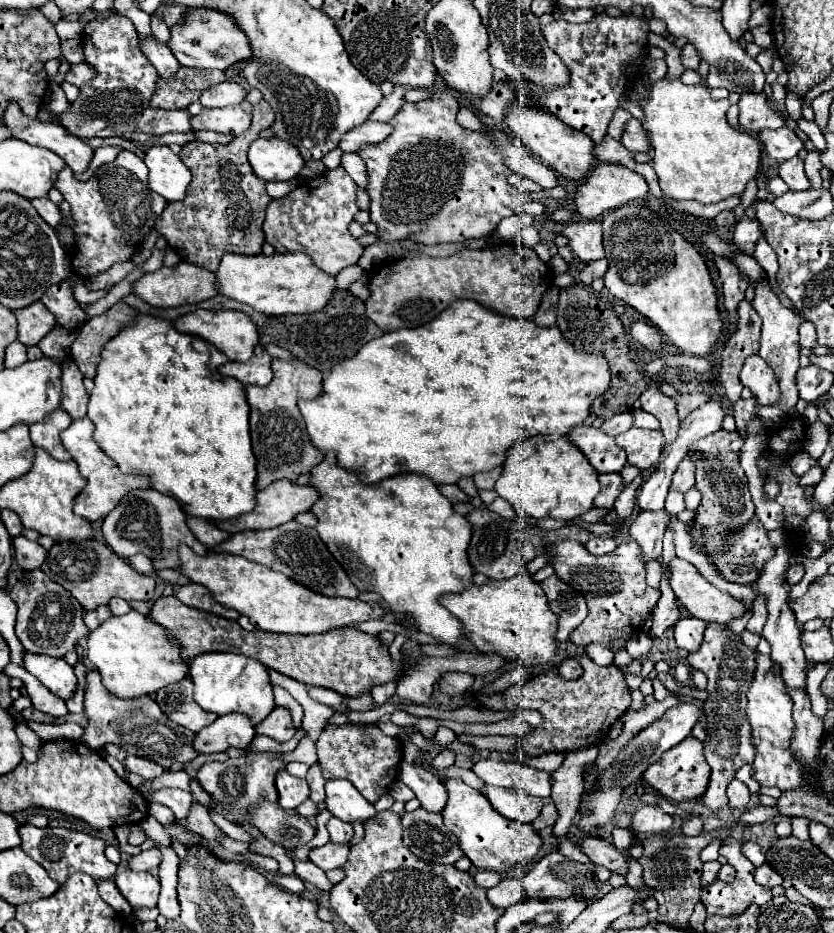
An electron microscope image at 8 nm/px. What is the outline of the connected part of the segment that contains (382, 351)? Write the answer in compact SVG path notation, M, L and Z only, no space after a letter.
M453 301L441 315L437 315L427 325L415 327L415 329L397 329L383 333L379 339L373 339L361 347L357 355L351 359L345 359L343 363L335 365L329 375L323 379L323 391L315 399L301 399L299 409L303 413L309 437L313 441L313 447L319 451L333 451L337 455L337 463L343 469L353 469L359 473L363 481L377 483L381 479L387 479L391 475L399 473L419 473L435 483L457 483L461 477L473 477L479 471L491 471L505 463L507 451L513 443L535 437L535 435L547 435L547 439L559 439L561 435L569 433L573 427L581 425L587 415L589 407L595 397L603 395L609 387L611 373L607 359L601 355L589 355L575 351L561 331L557 327L539 327L531 319L509 319L503 315L497 315L485 307L481 307L477 301Z

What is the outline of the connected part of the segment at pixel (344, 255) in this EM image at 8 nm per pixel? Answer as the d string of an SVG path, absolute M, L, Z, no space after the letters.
M337 167L299 185L287 197L273 199L267 207L263 233L277 253L301 251L309 255L321 271L335 277L343 267L355 265L365 251L349 233L349 223L357 211L357 183L343 167Z

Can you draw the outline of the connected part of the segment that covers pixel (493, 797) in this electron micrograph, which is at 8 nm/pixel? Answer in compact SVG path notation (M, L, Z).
M483 785L481 793L491 801L493 809L501 813L507 819L521 821L521 823L531 823L537 819L543 801L519 791L519 789L503 789L503 787L493 787L493 785Z

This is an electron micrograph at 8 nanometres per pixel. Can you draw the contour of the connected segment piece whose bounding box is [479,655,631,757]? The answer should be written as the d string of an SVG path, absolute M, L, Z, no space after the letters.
M583 655L581 659L581 667L583 667L583 675L575 681L563 681L558 674L558 665L555 669L541 673L529 681L525 681L523 685L513 685L509 689L505 689L503 693L495 693L491 697L479 697L481 703L485 703L489 709L495 711L515 711L515 709L535 709L539 711L545 721L535 727L531 731L531 735L527 737L519 737L519 753L521 755L543 755L543 753L551 753L551 751L575 751L581 747L591 747L591 745L601 745L609 733L609 729L613 727L613 723L629 709L631 705L631 691L625 683L625 677L621 675L617 665L609 665L609 667L601 667L597 665L593 659L589 659L587 655Z

